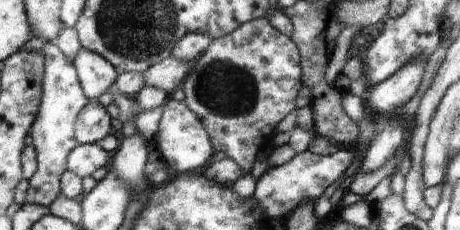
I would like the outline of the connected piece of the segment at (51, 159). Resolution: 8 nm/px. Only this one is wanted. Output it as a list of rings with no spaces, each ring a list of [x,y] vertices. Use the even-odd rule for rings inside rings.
[[[54,41],[45,43],[40,51],[45,59],[43,95],[31,135],[37,167],[33,177],[28,180],[29,189],[25,196],[25,203],[51,207],[61,195],[60,179],[68,170],[69,151],[79,144],[75,137],[77,119],[92,99],[85,95],[76,67],[73,67],[73,63],[56,47]]]

